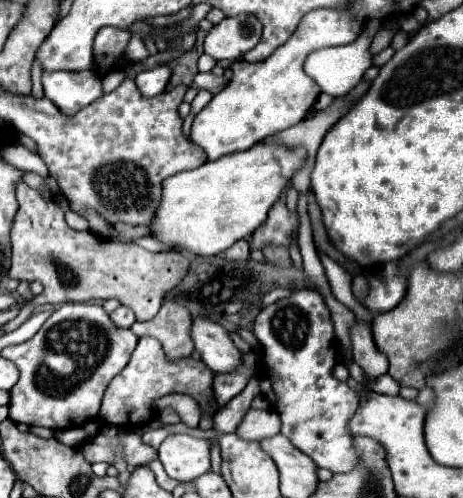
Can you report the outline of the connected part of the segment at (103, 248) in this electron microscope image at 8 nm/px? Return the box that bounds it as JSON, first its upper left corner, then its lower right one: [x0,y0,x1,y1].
[8,182,190,320]

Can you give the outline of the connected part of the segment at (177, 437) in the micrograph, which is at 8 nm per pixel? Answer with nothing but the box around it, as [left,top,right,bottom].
[158,434,210,482]

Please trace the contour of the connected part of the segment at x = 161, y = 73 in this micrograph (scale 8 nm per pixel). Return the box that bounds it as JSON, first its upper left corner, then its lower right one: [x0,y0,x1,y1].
[135,66,170,96]

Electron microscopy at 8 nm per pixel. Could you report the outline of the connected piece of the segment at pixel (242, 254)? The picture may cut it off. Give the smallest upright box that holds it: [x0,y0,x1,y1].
[226,238,250,260]

